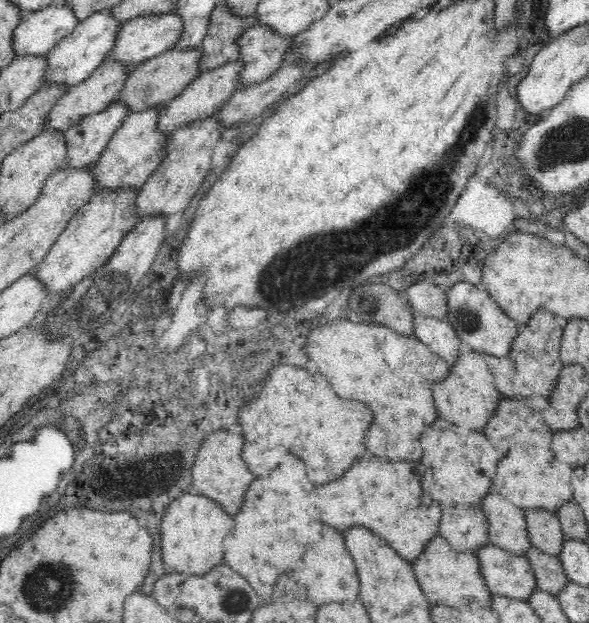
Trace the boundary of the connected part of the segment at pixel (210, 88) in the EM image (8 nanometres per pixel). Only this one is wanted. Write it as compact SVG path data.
M241 60L228 62L217 69L205 70L197 76L195 81L190 82L180 94L166 104L166 108L158 115L158 128L164 133L173 132L183 125L191 124L195 120L207 119L218 113L231 101L231 96L241 90L238 85L238 75L242 72Z

